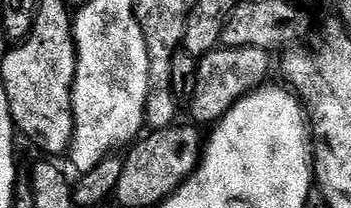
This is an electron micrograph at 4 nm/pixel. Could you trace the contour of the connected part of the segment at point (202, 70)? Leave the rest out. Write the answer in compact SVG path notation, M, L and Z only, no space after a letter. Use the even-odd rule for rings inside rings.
M222 47L200 57L197 74L191 93L193 116L198 125L212 126L229 113L232 108L246 99L252 88L257 88L269 72L270 53L263 48Z

